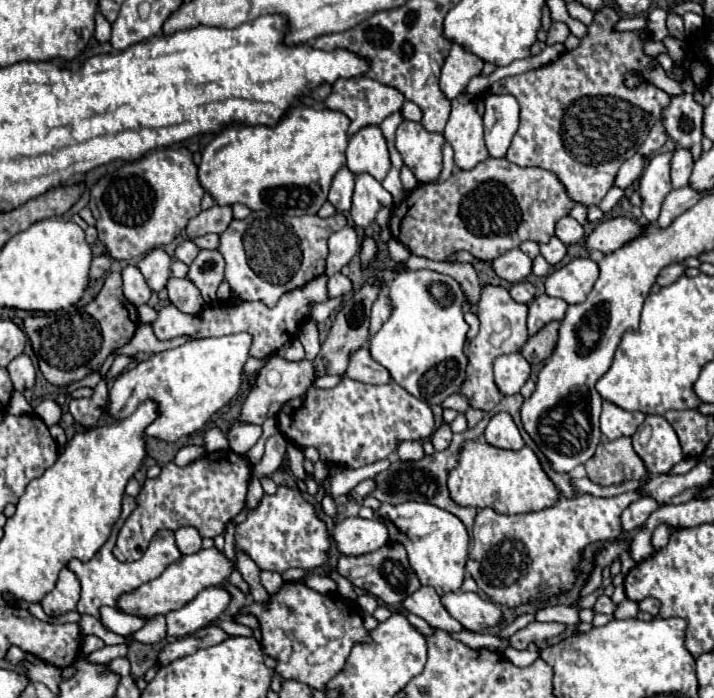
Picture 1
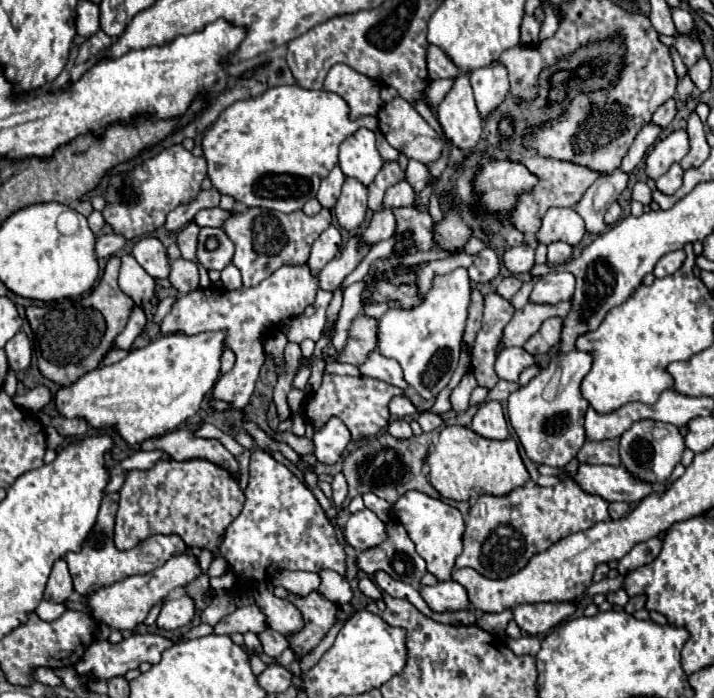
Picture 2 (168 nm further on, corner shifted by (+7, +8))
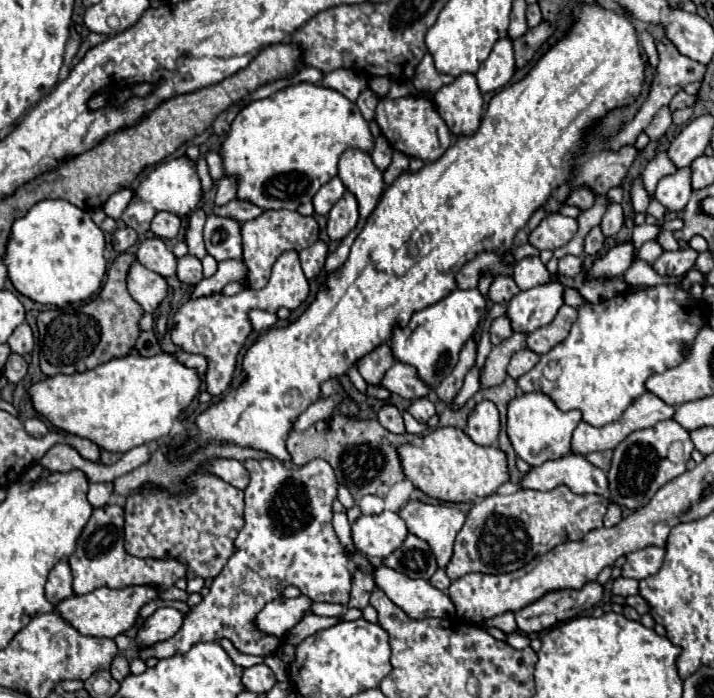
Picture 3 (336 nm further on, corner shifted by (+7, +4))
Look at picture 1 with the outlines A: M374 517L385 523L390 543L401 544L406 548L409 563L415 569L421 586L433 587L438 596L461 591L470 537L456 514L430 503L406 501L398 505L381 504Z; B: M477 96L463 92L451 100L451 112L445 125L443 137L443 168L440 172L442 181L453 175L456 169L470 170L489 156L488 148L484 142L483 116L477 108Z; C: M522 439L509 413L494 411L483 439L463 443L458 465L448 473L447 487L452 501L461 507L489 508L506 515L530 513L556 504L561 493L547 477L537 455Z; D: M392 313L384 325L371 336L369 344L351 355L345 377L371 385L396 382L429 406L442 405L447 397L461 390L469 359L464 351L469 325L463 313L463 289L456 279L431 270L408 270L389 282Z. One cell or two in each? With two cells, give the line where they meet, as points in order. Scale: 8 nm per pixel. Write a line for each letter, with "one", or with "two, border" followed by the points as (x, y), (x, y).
A: one
B: two, border (445, 141), (453, 151), (453, 161), (456, 168)
C: two, border (483, 439), (493, 446), (500, 448), (517, 450), (525, 446)
D: two, border (368, 345), (370, 355), (389, 372), (393, 381)

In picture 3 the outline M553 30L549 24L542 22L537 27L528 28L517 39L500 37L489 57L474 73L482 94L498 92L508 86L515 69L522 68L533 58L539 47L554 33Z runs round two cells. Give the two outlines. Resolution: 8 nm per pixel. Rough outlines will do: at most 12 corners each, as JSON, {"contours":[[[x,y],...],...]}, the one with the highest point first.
{"contours":[[[542,22],[512,39],[516,68],[533,58],[554,33]],[[503,36],[474,73],[482,94],[508,86],[516,69]]]}

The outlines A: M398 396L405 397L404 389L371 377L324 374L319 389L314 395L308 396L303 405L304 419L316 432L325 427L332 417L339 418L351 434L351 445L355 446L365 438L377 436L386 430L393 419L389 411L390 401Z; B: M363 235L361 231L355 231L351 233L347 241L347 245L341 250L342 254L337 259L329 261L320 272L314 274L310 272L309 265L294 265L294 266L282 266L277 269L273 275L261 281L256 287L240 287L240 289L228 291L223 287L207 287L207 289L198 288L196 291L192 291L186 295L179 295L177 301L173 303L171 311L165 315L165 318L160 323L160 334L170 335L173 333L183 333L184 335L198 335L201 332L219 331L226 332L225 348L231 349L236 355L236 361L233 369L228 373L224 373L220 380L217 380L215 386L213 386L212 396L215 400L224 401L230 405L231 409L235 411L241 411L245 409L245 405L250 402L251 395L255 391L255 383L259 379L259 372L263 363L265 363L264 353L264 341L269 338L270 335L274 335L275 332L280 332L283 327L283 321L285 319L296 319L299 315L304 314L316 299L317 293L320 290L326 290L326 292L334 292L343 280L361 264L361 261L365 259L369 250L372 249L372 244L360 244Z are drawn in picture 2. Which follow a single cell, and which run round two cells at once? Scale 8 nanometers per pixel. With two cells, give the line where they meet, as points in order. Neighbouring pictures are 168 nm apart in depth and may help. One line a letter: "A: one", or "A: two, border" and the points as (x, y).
A: one
B: one

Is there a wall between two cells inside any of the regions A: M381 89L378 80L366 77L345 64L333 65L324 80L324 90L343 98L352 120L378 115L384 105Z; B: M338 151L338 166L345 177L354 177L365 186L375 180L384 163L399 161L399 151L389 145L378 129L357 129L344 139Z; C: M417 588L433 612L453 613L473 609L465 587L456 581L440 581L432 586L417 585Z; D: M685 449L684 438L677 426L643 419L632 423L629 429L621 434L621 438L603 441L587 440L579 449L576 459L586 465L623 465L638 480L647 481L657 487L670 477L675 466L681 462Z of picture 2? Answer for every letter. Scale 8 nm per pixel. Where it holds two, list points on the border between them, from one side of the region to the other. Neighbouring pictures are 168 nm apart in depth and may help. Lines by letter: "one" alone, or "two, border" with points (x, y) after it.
A: one
B: two, border (375, 131), (375, 145), (378, 154), (384, 162)
C: one
D: two, border (620, 438), (617, 452), (621, 464)

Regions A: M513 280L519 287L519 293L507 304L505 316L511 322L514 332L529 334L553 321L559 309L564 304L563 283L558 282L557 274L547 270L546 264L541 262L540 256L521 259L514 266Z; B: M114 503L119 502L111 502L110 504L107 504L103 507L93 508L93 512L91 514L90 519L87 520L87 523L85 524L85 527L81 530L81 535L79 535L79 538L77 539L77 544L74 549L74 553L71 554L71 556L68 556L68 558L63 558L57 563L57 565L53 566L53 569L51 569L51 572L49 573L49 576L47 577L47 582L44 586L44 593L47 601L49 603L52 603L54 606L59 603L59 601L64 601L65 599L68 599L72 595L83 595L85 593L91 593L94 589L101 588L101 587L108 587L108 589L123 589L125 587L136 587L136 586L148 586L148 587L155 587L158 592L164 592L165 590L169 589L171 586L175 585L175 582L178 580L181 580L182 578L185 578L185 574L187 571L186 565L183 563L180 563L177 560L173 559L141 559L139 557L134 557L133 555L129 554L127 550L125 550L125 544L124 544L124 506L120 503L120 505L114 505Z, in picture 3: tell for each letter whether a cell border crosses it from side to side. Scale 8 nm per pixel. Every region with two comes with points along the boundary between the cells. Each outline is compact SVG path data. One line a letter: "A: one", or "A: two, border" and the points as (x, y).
A: two, border (557, 282), (549, 281), (520, 290)
B: two, border (68, 558), (67, 562), (72, 577), (71, 586), (74, 593)

